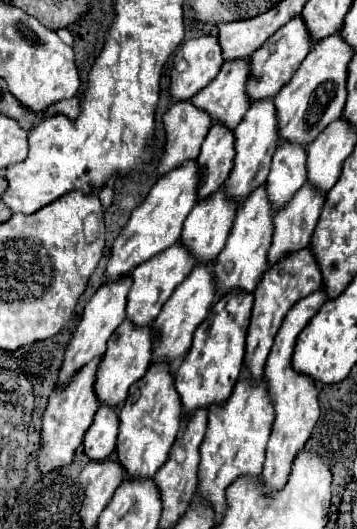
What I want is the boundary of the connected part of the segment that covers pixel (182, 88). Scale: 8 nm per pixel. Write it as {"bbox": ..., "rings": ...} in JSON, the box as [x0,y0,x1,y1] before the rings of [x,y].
{"bbox":[170,36,222,100],"rings":[[[200,36],[188,40],[174,56],[174,70],[170,72],[170,100],[190,100],[198,90],[208,86],[220,72],[222,50],[218,48],[218,36]]]}

